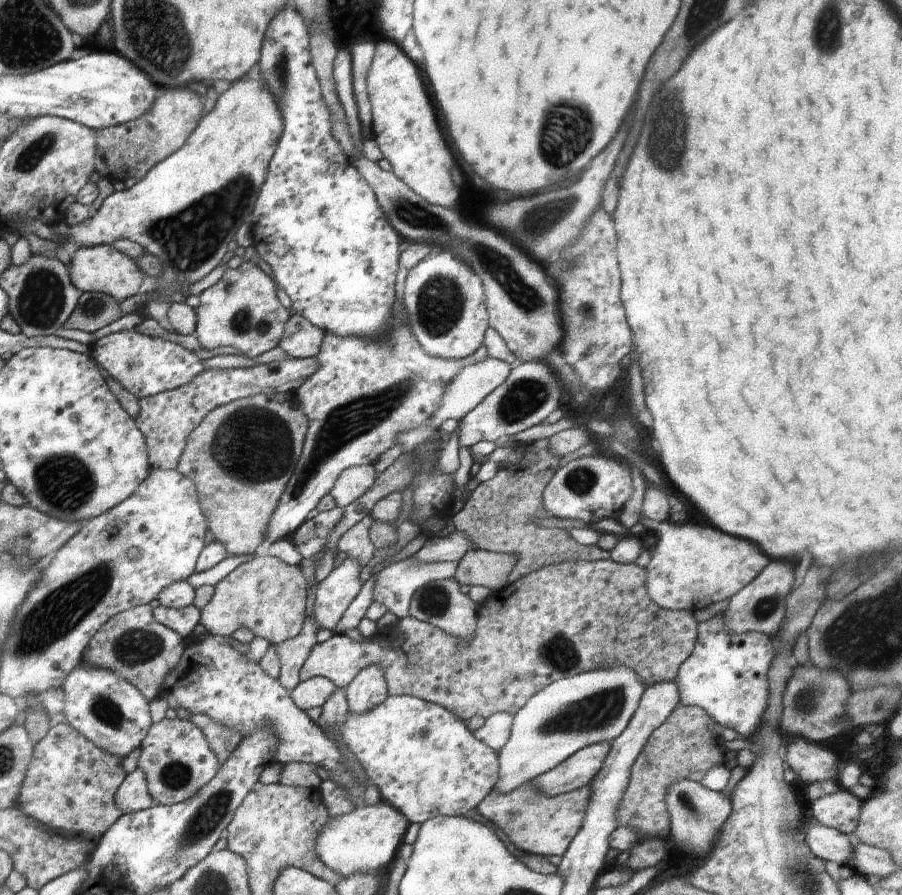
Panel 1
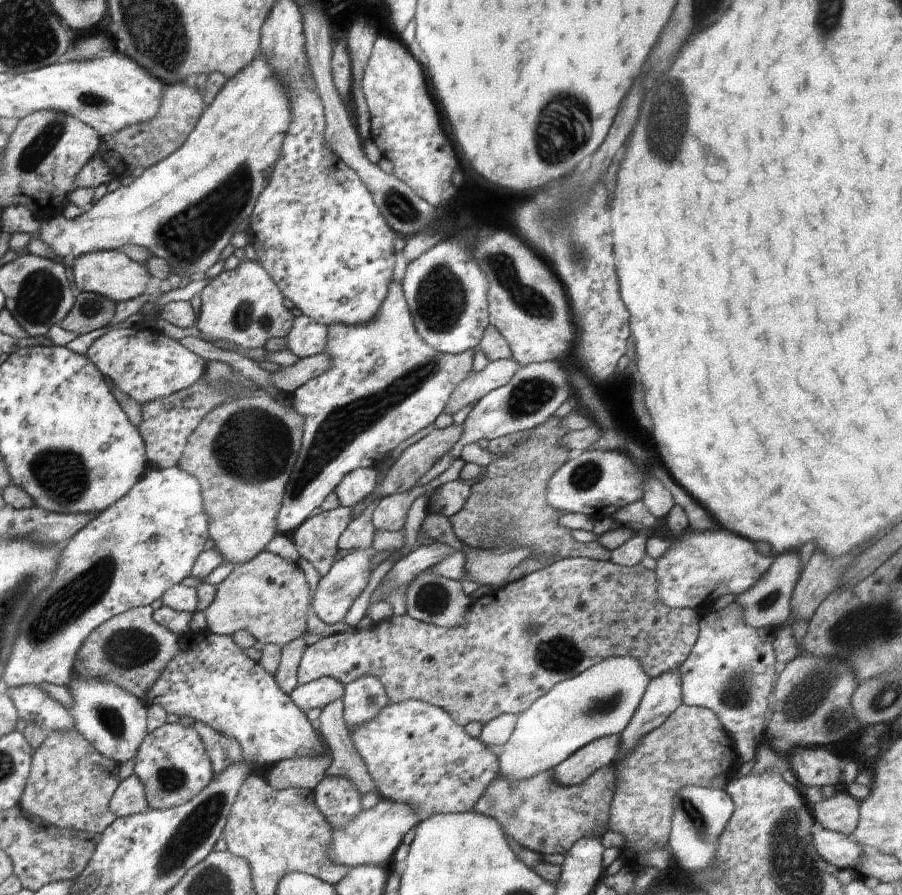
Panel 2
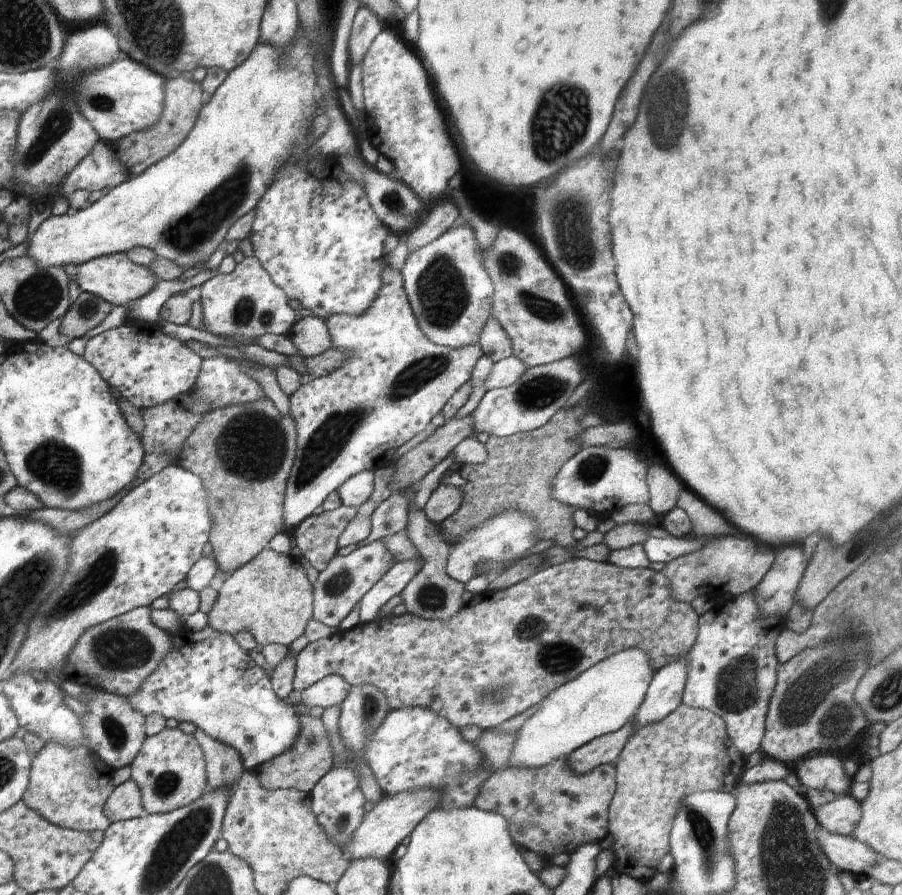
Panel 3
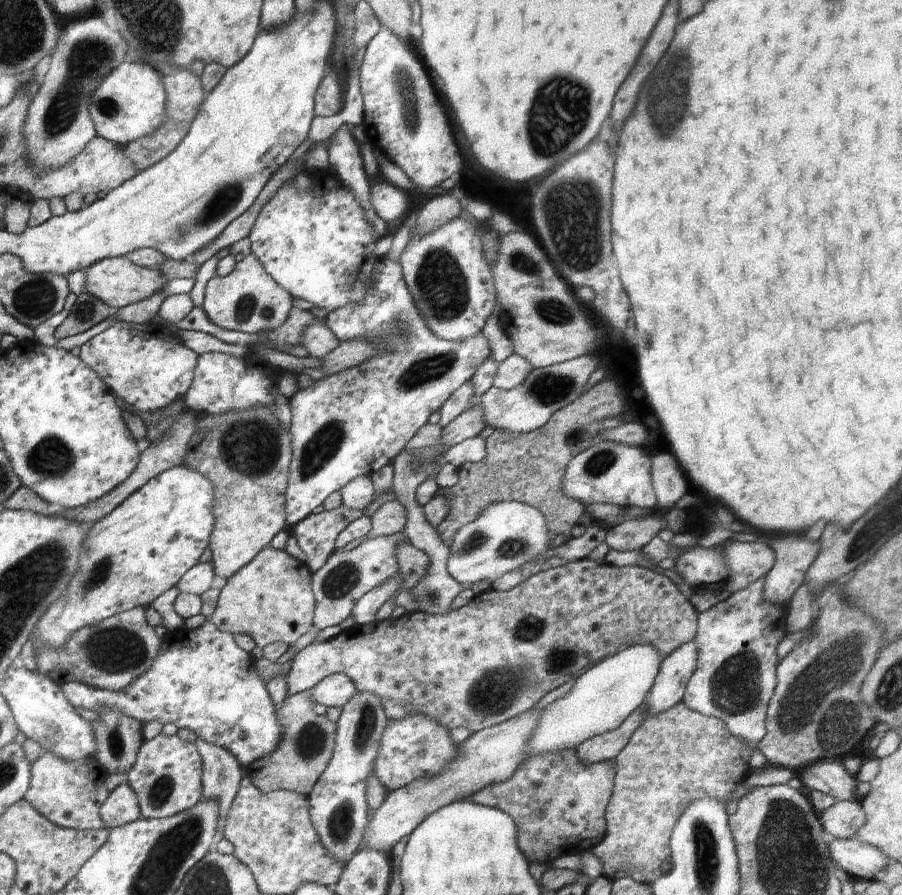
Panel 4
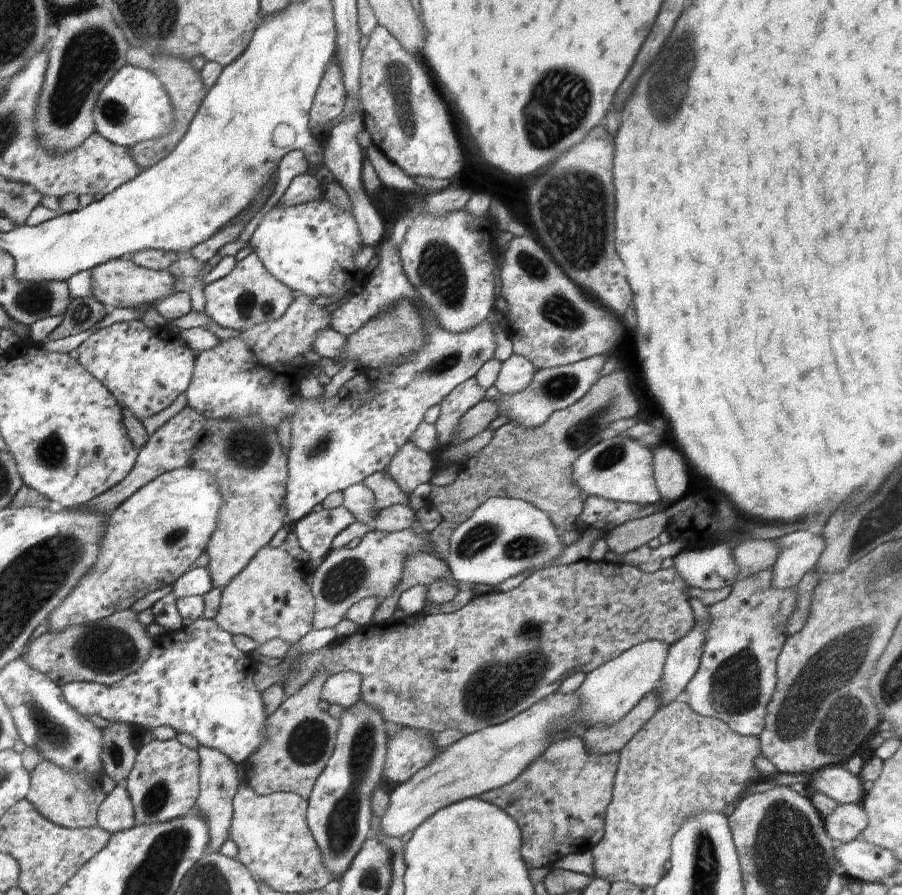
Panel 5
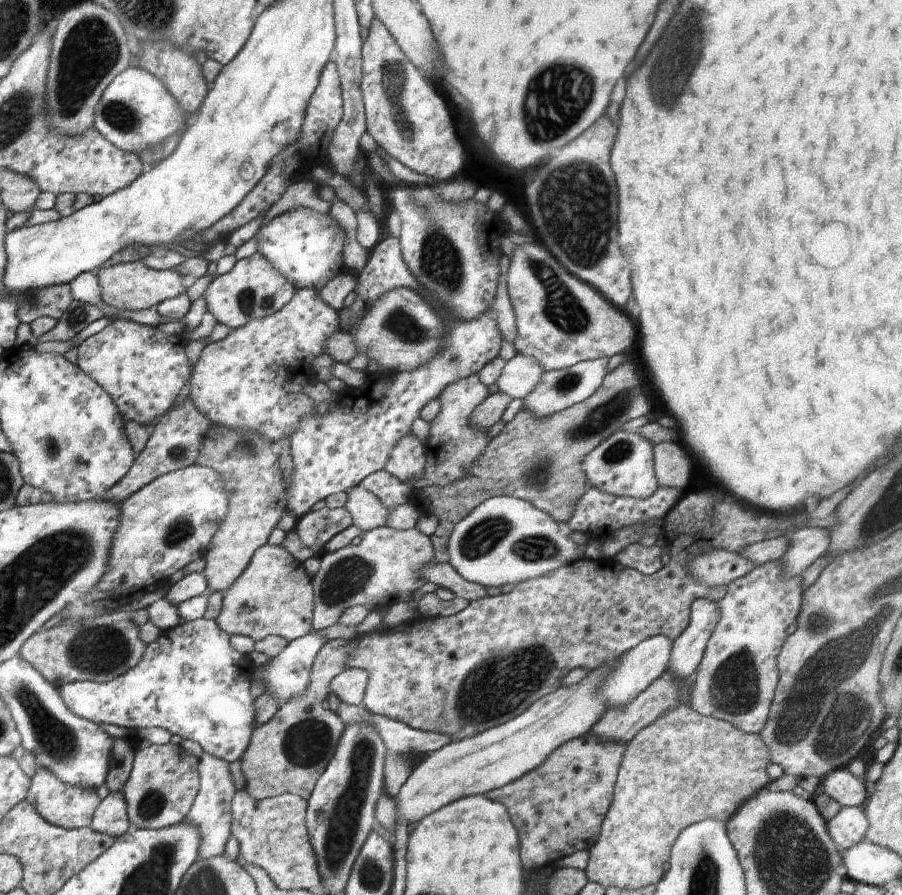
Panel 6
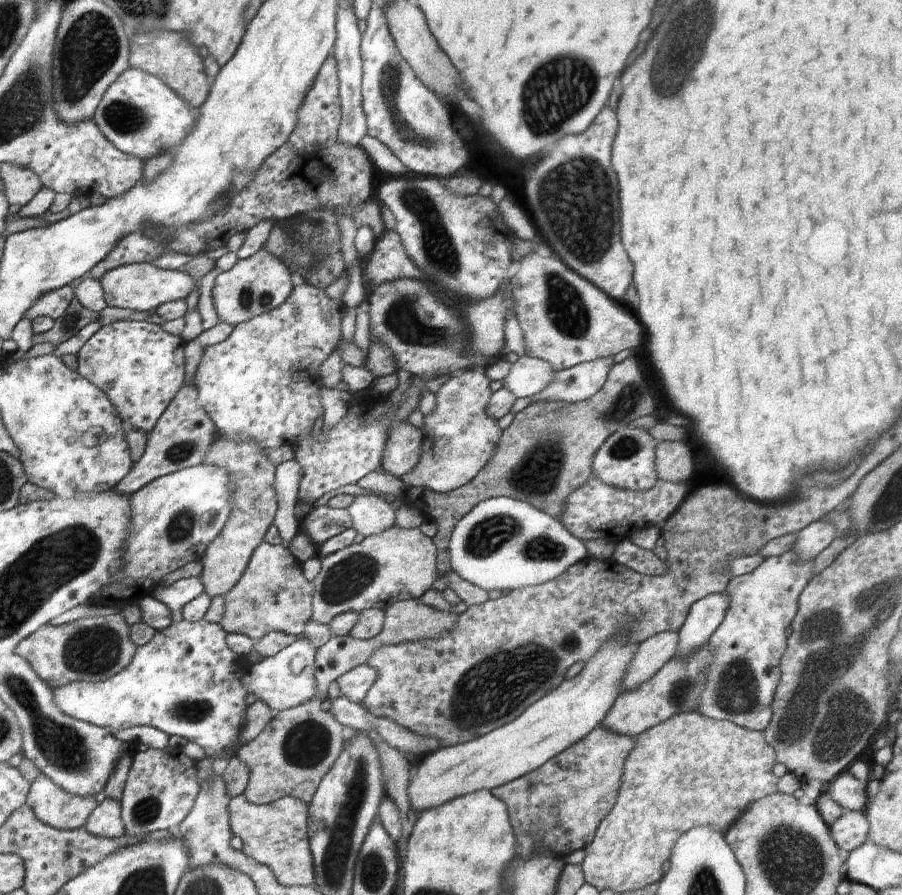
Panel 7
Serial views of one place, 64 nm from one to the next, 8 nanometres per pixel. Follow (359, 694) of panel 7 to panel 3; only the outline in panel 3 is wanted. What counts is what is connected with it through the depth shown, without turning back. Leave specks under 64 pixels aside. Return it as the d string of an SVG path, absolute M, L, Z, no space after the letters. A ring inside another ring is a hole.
M332 674L324 676L302 692L292 691L289 701L302 702L308 709L312 706L320 706L320 708L340 706L344 702L344 698L348 696L350 688L352 685L348 684L342 676Z

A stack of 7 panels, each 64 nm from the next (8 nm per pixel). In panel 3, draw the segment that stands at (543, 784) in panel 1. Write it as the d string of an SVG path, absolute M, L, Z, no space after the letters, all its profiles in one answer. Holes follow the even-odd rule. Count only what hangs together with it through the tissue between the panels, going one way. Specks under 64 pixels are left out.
M634 722L624 724L620 730L599 736L577 748L566 757L566 764L572 772L584 774L602 764L616 765L620 752L634 732Z

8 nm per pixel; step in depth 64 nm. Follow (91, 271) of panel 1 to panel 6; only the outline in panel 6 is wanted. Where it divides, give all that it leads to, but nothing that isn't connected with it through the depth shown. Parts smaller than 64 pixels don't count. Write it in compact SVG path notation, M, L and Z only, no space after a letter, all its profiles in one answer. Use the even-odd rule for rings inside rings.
M142 262L114 264L108 268L98 267L95 271L100 284L101 298L106 308L114 310L142 310L158 306L164 300L186 293L183 276L174 270L154 270Z

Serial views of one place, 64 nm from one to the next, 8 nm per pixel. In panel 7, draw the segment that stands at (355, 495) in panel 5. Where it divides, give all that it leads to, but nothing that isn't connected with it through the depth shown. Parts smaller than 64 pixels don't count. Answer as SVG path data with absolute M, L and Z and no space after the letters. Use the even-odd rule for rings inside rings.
M374 493L356 495L347 509L352 519L352 527L362 536L380 534L396 527L394 505Z

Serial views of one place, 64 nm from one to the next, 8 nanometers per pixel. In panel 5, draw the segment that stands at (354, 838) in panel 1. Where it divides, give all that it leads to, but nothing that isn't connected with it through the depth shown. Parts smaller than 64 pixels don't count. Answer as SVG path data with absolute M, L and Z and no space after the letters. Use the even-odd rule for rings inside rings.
M556 692L504 723L484 728L470 735L464 735L454 745L441 750L439 756L429 766L416 772L406 783L390 788L389 804L380 818L382 833L386 836L402 839L407 832L413 832L438 810L471 797L481 796L487 791L512 783L552 744L549 740L549 725L551 721L556 717L573 715L577 712L578 707L579 699L575 692L568 695L557 694Z

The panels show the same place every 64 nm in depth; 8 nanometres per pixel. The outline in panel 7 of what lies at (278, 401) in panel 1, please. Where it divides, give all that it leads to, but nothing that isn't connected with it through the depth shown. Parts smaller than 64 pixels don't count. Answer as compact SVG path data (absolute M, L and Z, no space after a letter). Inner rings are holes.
M217 436L204 456L203 464L218 466L228 472L232 490L232 510L228 522L222 528L222 532L208 545L201 560L203 571L199 577L204 585L204 593L210 598L224 596L234 588L244 574L252 552L256 550L256 546L262 544L268 528L274 522L278 510L274 488L277 466L268 460L267 452L268 450L262 450L260 444L254 442L225 441Z

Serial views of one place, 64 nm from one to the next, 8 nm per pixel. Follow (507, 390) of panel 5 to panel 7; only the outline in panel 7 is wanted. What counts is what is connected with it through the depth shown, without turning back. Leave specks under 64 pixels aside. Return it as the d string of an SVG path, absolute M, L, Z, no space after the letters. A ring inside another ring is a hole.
M518 357L510 366L508 376L504 378L504 388L508 388L516 399L531 398L538 392L542 392L552 378L556 376L556 370L545 360L529 357Z

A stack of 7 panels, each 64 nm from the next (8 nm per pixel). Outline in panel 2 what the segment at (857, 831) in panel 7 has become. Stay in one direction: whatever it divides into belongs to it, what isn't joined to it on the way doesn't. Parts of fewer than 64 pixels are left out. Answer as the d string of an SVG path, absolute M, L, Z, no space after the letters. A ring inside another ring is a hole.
M845 788L839 789L832 798L809 807L818 826L846 836L852 836L860 818L860 803Z

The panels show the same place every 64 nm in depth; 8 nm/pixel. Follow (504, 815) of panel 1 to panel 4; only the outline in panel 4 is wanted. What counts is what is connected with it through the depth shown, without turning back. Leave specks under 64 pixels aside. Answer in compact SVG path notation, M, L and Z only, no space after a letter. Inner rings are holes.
M565 749L528 757L511 778L482 788L468 800L508 814L516 826L519 850L527 860L549 865L564 854L592 852L604 841L605 813L613 794L616 772L615 760L584 765L579 762L575 749Z

